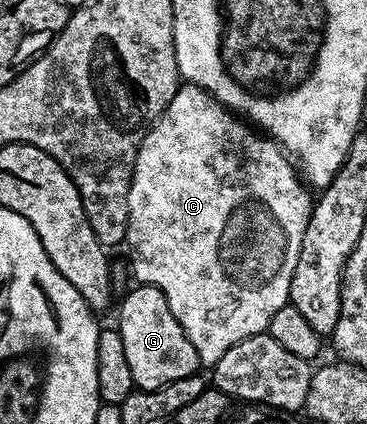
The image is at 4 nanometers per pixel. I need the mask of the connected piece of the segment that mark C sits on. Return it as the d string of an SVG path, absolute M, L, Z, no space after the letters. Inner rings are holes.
M193 85L179 86L172 101L168 101L168 105L163 109L162 116L150 126L150 131L144 137L134 162L128 193L128 221L124 247L130 250L130 267L138 278L135 280L139 284L155 287L164 293L164 301L168 301L172 317L180 321L180 329L184 329L184 337L192 341L192 349L196 349L199 364L203 368L213 368L214 363L220 361L220 357L224 357L228 349L232 349L232 345L253 335L263 334L269 328L274 314L289 304L292 273L300 257L304 233L308 229L312 210L312 195L310 199L309 193L311 194L307 184L300 178L291 156L283 151L279 144L261 130L255 129L247 120L235 115L224 104L216 102L204 89Z

